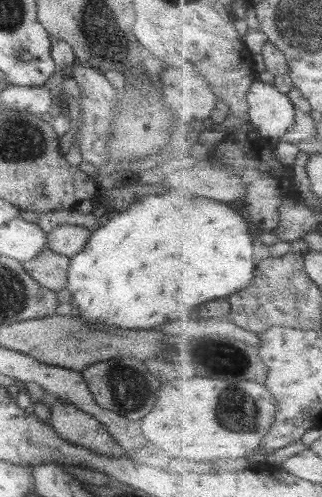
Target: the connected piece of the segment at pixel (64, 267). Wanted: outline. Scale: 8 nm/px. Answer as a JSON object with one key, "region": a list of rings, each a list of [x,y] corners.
{"region":[[[45,248],[33,259],[23,262],[23,267],[29,276],[42,287],[53,291],[61,291],[67,287],[67,273],[70,257],[59,255]]]}

